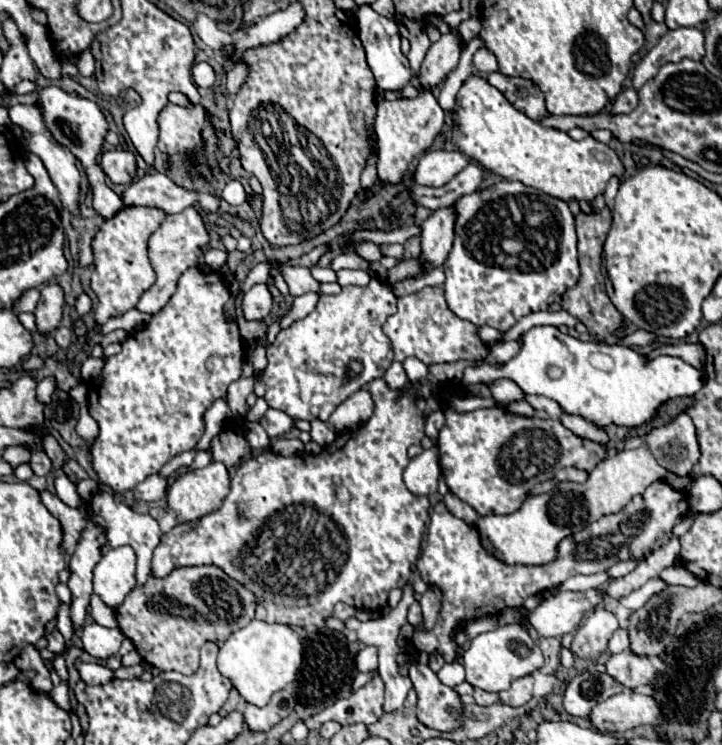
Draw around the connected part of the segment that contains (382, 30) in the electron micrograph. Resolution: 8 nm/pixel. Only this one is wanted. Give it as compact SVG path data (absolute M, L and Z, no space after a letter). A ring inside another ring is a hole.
M361 6L357 12L357 22L359 22L359 38L363 42L363 48L367 52L367 64L373 70L373 76L377 80L377 86L381 90L399 90L403 84L407 84L413 76L413 70L409 66L409 60L403 56L399 48L399 26L395 20L379 16L377 12L371 10L371 6Z

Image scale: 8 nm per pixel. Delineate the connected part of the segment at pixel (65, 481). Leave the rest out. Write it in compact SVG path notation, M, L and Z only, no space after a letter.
M66 475L58 477L54 481L55 491L60 500L70 507L78 508L80 496L76 492L76 486L68 479Z

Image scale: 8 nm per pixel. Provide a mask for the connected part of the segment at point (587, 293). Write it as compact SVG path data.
M605 208L601 214L579 214L575 218L577 226L577 238L579 238L579 264L581 264L581 278L567 296L563 296L561 306L563 310L571 312L577 316L589 330L589 334L595 334L597 340L609 338L619 326L621 326L621 314L617 308L611 304L607 292L605 292L605 276L601 272L601 252L603 252L603 242L607 238L607 232L611 228L611 212Z

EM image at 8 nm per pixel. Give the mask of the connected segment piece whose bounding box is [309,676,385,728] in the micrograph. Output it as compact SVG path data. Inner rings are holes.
M379 676L371 678L361 690L353 692L345 700L337 700L327 712L317 714L311 718L309 726L319 728L323 722L335 720L339 724L365 724L371 726L383 716L383 680Z

